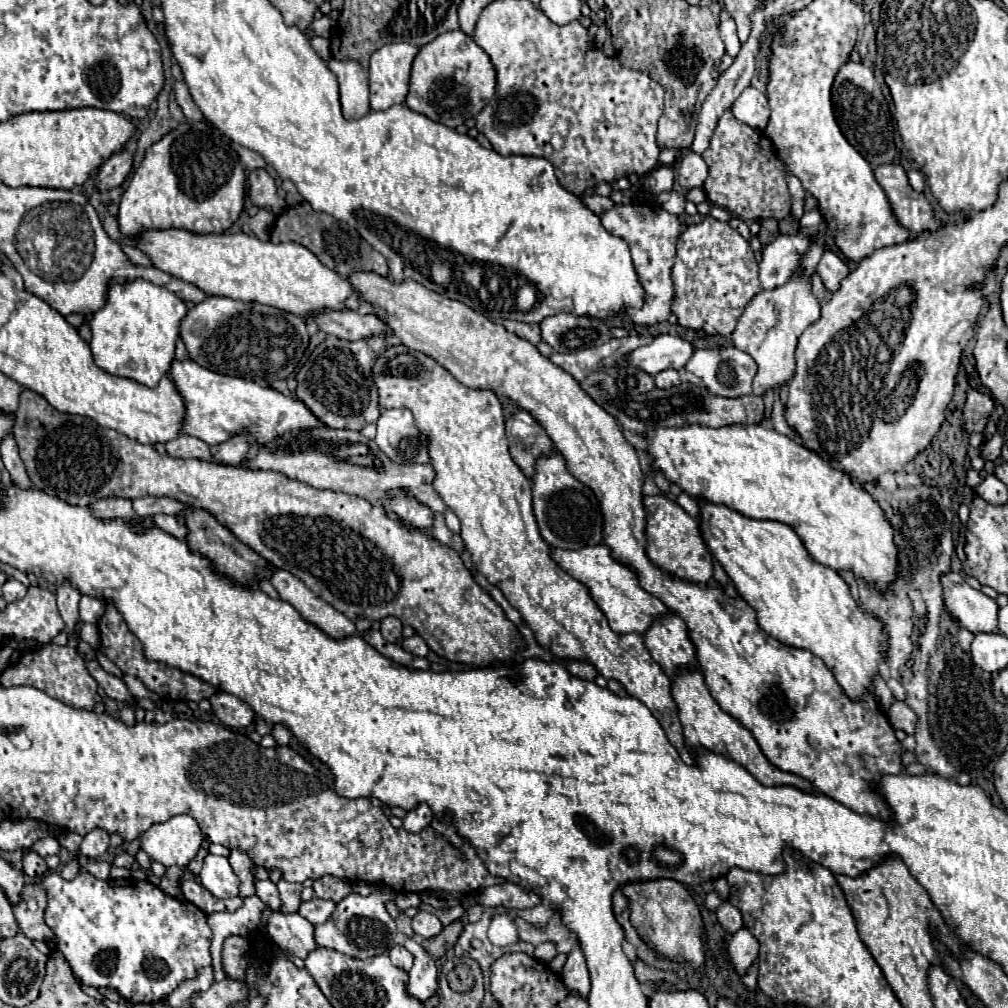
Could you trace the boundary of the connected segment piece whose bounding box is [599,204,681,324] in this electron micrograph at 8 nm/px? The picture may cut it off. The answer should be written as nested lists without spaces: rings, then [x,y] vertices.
[[[615,204],[611,210],[599,214],[601,224],[613,236],[623,238],[629,244],[633,266],[639,278],[639,284],[645,290],[643,308],[627,306],[625,312],[635,324],[657,324],[665,322],[671,314],[673,302],[673,280],[671,268],[675,260],[675,244],[681,236],[681,222],[675,214],[663,210],[661,206],[645,206],[645,204]]]

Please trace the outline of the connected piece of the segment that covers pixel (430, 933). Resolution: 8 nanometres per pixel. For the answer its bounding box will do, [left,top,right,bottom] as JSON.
[413,910,443,938]

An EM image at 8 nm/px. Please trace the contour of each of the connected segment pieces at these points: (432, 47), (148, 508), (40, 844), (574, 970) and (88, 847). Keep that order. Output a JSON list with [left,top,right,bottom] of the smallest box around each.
[[405,30,495,128],[133,498,185,516],[31,836,59,856],[563,944,591,998],[81,828,109,858]]

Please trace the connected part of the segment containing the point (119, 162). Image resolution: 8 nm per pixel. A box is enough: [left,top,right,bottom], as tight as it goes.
[97,148,135,192]

